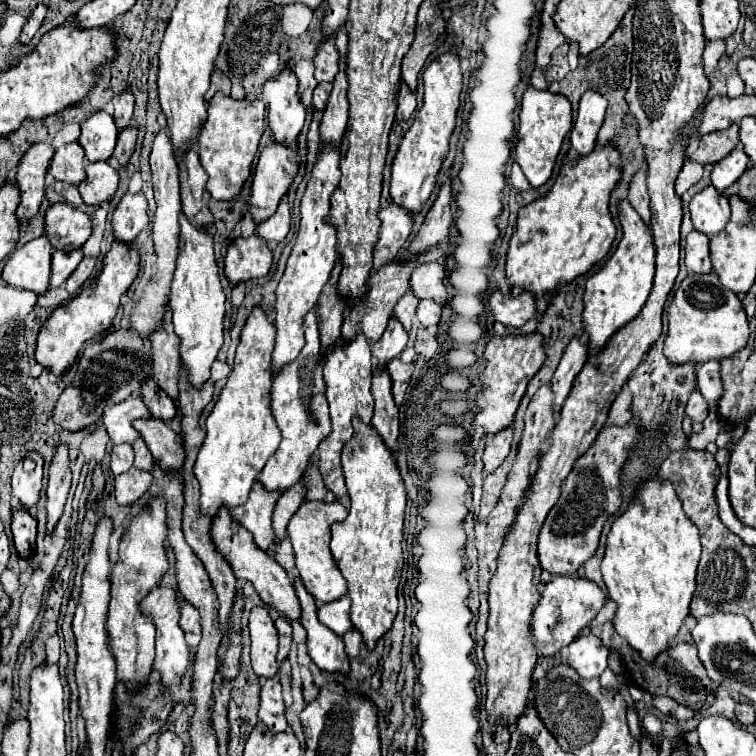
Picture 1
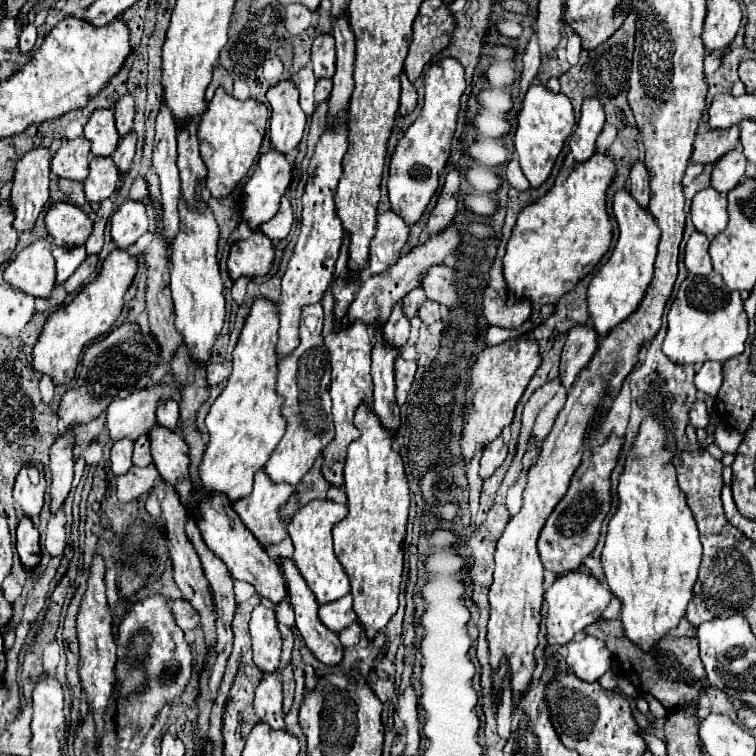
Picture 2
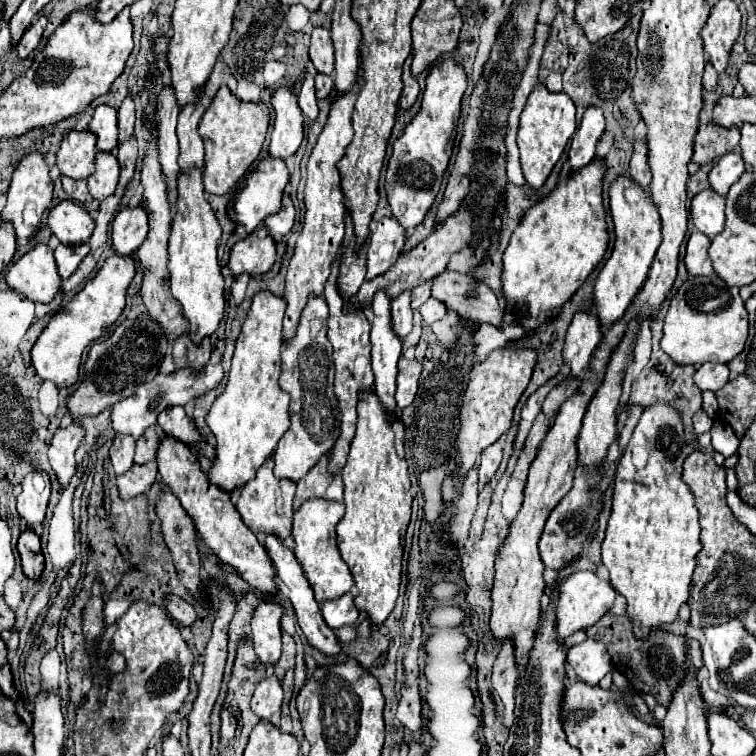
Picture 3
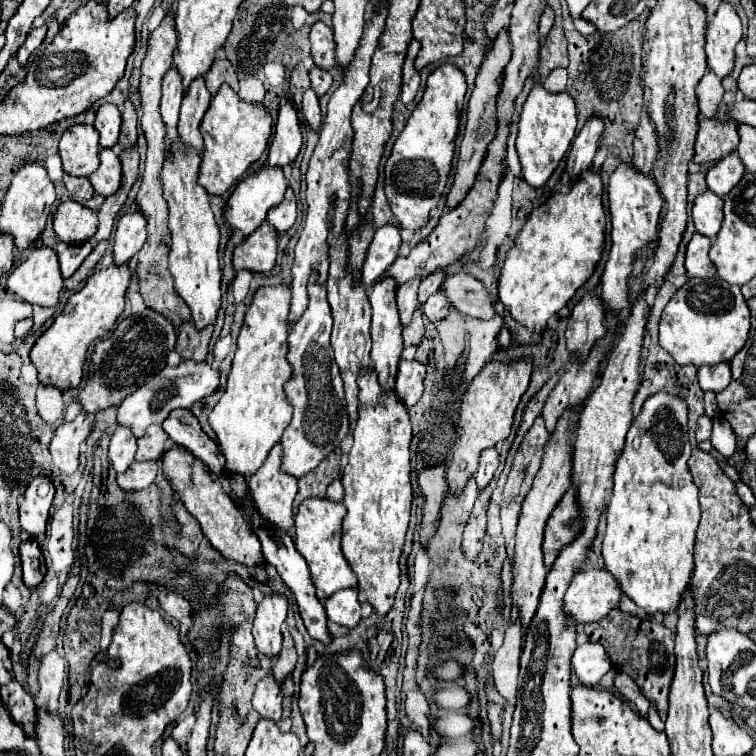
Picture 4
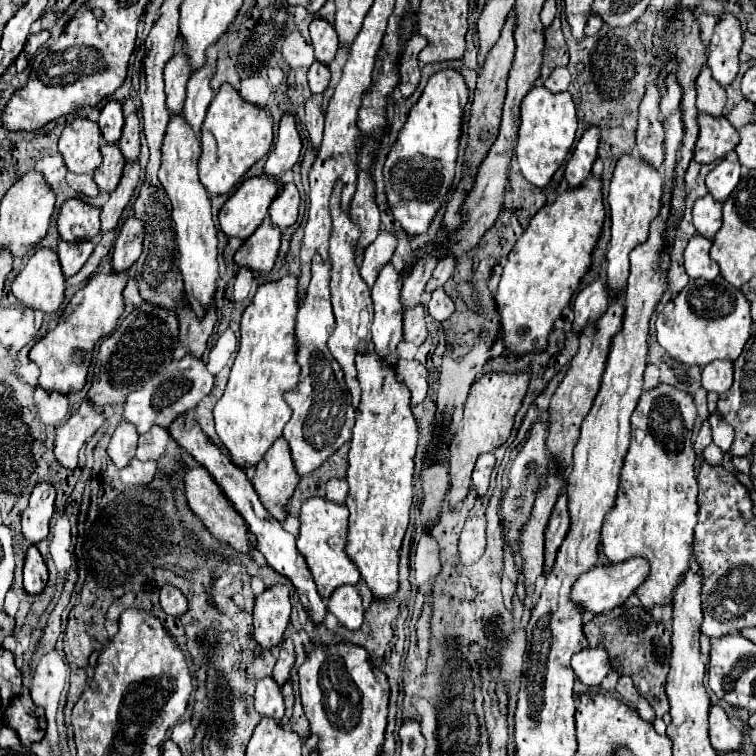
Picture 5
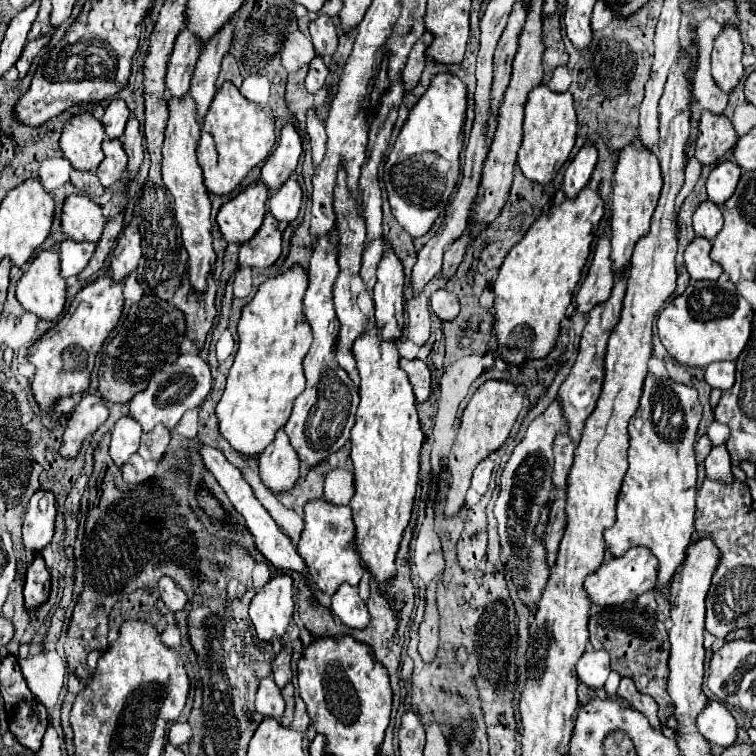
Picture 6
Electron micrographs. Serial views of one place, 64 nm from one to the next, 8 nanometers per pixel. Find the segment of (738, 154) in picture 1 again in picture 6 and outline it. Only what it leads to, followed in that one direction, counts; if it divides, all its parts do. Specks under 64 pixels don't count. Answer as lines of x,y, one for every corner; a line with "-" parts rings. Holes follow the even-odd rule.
724,160
720,162
708,176
706,180
706,190
708,190
708,198
712,202
716,202
718,206
722,206
736,190
736,184
740,180
740,166
732,160

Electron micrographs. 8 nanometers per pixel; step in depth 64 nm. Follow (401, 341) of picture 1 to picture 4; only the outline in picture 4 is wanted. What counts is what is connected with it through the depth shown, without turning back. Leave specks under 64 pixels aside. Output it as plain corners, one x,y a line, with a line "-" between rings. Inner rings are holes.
408,280
408,284
402,284
396,294
398,310
400,310
400,322
408,324
412,318
412,312
418,308
418,286
422,280

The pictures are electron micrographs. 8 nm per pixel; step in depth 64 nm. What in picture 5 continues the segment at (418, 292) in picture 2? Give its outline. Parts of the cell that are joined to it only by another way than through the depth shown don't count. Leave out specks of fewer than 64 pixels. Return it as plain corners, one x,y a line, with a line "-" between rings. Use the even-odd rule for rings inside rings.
444,256
444,258
438,262
438,268
434,270
430,282
426,284
426,292
432,292
432,290
444,286
444,282
454,274
454,268
456,268
456,258

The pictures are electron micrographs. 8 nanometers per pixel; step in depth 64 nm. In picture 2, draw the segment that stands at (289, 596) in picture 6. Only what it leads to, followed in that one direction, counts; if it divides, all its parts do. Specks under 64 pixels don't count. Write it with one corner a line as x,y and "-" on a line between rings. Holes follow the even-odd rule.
258,604
252,612
250,634
252,634
252,652
256,666
262,672
276,672
282,650
276,612
272,608
266,608
264,604

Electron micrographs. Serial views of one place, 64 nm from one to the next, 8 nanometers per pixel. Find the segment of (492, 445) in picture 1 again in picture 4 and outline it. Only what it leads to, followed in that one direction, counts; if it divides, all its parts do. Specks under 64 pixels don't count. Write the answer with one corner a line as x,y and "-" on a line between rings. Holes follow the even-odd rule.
488,448
488,450
484,450
484,452
480,454
478,472
476,472
476,476
474,476
474,480
476,480
476,484
478,484
478,490
484,490
484,488
490,484
494,472
496,472
496,468
498,468
498,462
500,462
500,460
498,460
498,450
496,450
496,448

